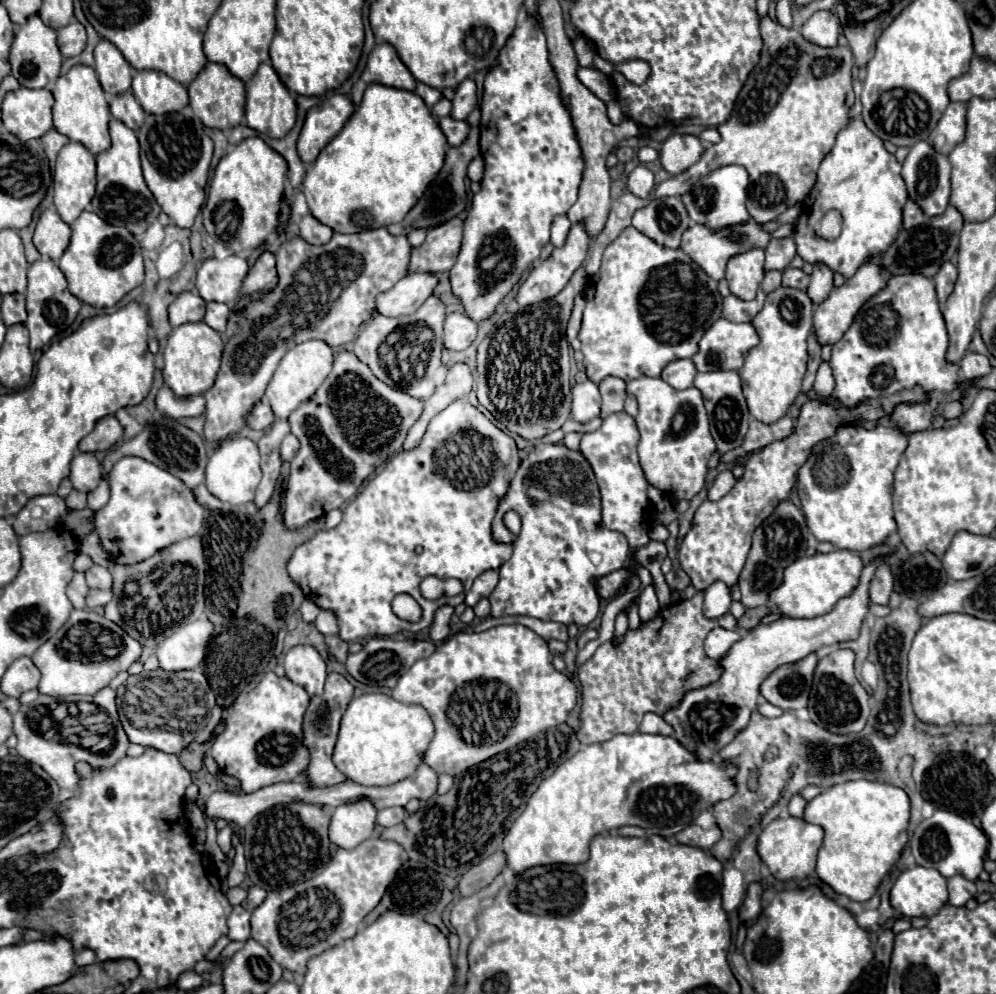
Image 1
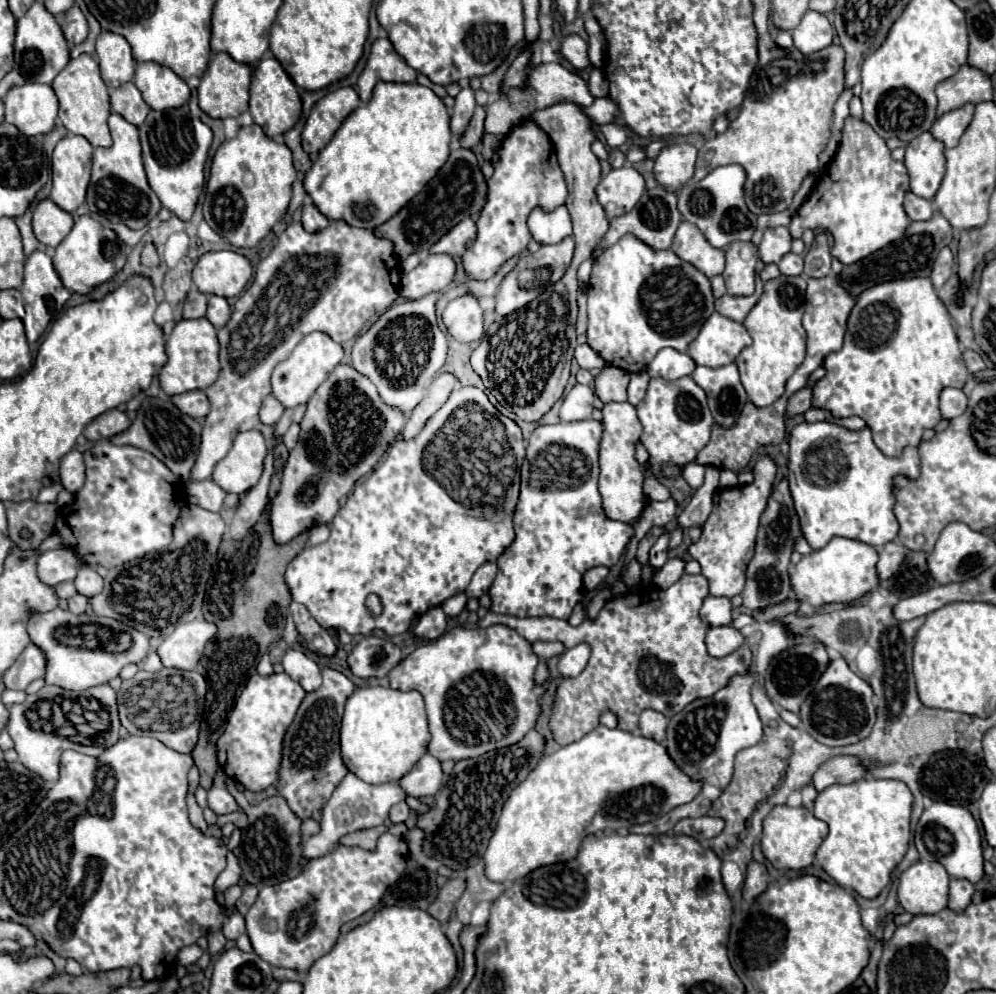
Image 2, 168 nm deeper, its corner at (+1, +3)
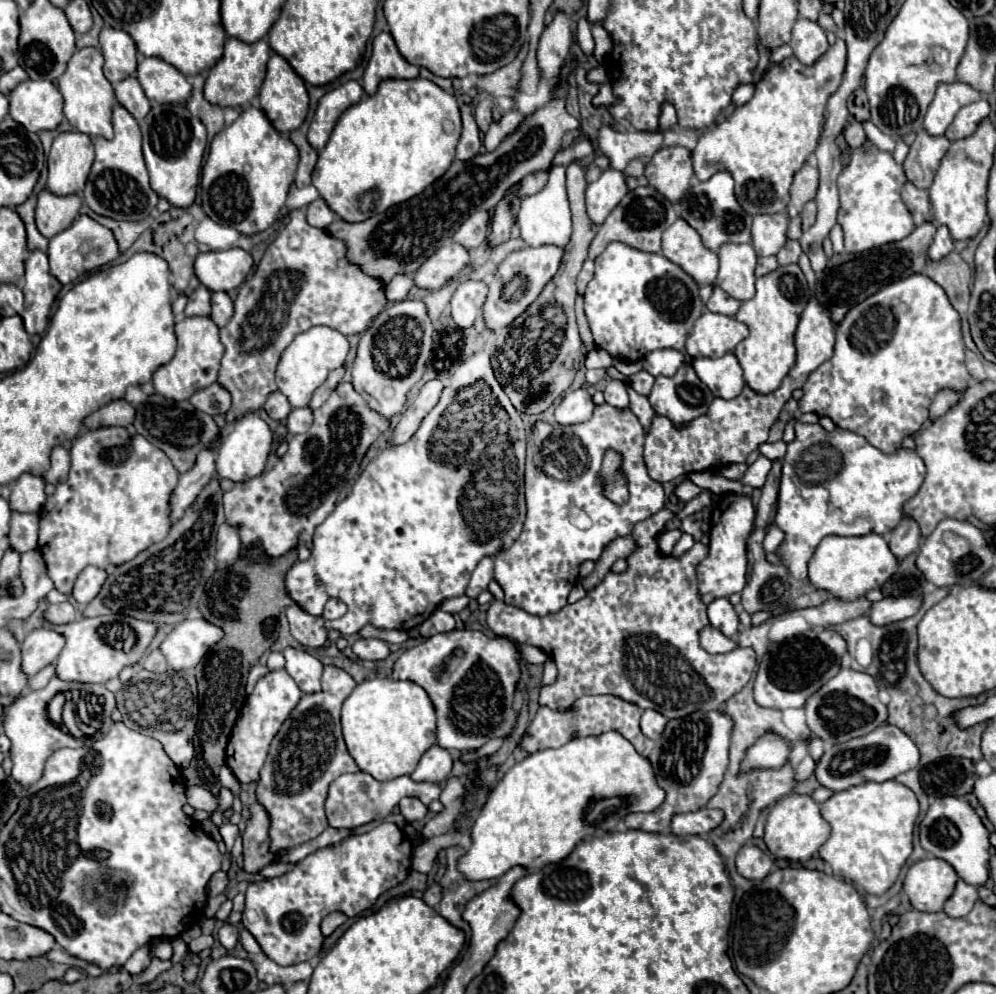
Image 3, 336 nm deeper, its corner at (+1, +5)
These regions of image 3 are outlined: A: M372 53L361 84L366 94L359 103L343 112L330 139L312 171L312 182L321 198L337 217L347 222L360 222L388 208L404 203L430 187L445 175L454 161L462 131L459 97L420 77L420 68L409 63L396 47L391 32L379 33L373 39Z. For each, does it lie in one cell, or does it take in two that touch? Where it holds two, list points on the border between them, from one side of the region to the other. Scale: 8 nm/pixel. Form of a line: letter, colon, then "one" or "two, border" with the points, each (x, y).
A: two, border (419, 76), (410, 79), (385, 78), (377, 86), (376, 91), (366, 96)

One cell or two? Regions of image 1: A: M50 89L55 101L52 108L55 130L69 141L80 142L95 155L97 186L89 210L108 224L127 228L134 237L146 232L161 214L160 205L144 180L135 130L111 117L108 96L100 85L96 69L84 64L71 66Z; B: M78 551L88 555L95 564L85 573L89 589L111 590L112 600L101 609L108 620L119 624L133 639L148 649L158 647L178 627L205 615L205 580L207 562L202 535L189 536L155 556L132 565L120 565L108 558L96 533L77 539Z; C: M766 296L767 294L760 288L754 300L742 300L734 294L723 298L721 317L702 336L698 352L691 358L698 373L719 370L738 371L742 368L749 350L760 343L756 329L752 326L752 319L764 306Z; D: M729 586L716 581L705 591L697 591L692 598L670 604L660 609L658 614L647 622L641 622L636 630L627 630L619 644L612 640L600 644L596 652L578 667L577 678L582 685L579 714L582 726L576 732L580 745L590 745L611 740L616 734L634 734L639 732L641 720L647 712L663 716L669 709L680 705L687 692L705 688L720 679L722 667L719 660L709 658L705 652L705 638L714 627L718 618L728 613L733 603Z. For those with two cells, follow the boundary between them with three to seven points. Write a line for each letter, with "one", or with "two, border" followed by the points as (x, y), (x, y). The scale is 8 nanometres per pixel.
A: two, border (111, 117), (108, 123), (110, 145), (95, 155)
B: two, border (95, 564), (101, 564), (109, 571), (112, 578), (111, 589)
C: two, border (721, 317), (723, 316), (731, 321), (751, 323)
D: two, border (705, 591), (702, 600), (702, 612), (714, 621)

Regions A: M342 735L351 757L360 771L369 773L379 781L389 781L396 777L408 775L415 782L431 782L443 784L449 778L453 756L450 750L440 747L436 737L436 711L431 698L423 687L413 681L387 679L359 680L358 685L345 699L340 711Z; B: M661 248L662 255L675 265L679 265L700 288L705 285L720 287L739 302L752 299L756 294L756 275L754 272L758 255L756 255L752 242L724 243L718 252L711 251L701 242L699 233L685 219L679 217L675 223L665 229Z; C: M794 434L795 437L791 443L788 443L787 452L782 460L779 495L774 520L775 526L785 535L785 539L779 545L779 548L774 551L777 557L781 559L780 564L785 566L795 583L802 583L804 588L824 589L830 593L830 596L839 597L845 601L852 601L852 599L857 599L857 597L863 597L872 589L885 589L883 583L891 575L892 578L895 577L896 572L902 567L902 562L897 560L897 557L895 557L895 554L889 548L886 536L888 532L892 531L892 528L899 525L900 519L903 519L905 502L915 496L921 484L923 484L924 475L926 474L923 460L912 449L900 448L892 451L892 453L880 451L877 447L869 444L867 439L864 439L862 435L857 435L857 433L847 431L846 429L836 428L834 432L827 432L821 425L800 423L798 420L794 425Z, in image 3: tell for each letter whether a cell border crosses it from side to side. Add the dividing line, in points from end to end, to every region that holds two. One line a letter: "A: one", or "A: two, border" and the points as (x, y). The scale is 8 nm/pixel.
A: two, border (435, 741), (420, 756), (410, 776)
B: two, border (717, 252), (718, 268), (713, 284)
C: two, border (885, 536), (877, 532), (825, 536), (816, 545), (808, 560), (807, 575), (811, 587)

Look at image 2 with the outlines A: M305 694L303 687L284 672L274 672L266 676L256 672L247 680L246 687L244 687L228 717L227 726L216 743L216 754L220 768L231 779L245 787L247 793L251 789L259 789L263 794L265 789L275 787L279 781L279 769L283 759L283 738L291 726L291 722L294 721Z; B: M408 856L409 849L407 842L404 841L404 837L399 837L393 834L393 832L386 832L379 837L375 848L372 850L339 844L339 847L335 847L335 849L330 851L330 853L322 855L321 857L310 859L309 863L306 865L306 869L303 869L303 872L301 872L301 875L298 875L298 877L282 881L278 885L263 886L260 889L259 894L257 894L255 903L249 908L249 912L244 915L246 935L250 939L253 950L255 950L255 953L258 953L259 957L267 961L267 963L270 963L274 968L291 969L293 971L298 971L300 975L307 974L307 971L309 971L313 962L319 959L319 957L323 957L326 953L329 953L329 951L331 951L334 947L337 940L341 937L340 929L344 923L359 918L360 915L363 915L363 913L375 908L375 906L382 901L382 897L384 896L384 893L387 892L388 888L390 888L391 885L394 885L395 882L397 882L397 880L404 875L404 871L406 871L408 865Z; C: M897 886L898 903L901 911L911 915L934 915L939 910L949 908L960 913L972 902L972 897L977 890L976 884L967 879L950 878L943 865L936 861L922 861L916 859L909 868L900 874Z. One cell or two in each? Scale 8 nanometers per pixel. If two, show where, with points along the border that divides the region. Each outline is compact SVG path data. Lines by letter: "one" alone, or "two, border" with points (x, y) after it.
A: one
B: one
C: two, border (950, 878), (947, 895), (948, 907)

